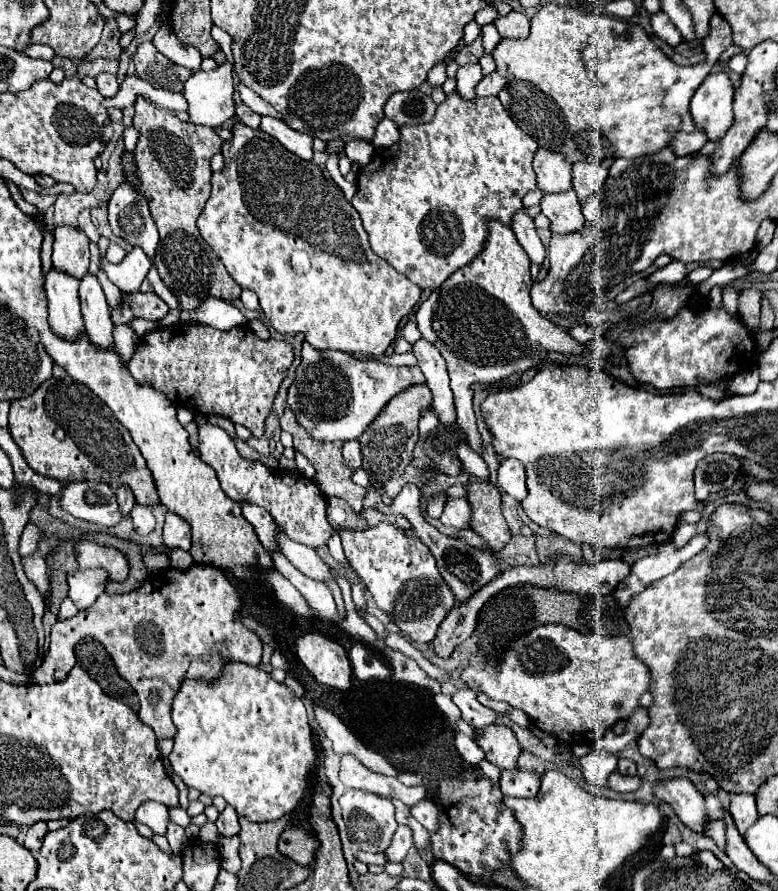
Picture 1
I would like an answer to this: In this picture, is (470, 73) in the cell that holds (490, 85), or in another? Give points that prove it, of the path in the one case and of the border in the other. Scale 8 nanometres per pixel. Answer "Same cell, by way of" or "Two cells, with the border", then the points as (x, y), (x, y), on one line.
Two cells, with the border (476, 97), (474, 91), (475, 86), (477, 86), (477, 84), (481, 82), (481, 80), (484, 78), (484, 75)

